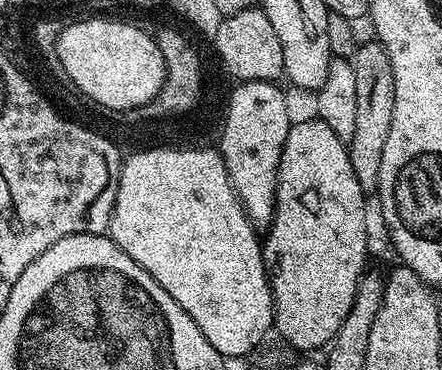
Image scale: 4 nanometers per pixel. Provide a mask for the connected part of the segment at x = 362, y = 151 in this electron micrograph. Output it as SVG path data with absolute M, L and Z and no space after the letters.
M376 40L362 41L351 61L355 67L356 115L355 132L347 145L359 184L373 192L379 184L379 164L383 164L383 147L391 132L391 112L395 112L395 76L384 46Z

